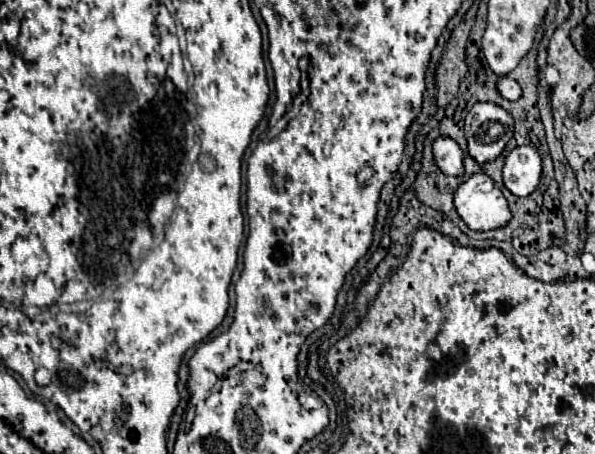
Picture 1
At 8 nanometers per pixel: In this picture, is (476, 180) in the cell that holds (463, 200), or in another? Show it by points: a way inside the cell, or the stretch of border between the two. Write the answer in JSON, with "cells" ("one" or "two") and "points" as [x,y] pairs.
{"cells":"one","points":[[468,189]]}

